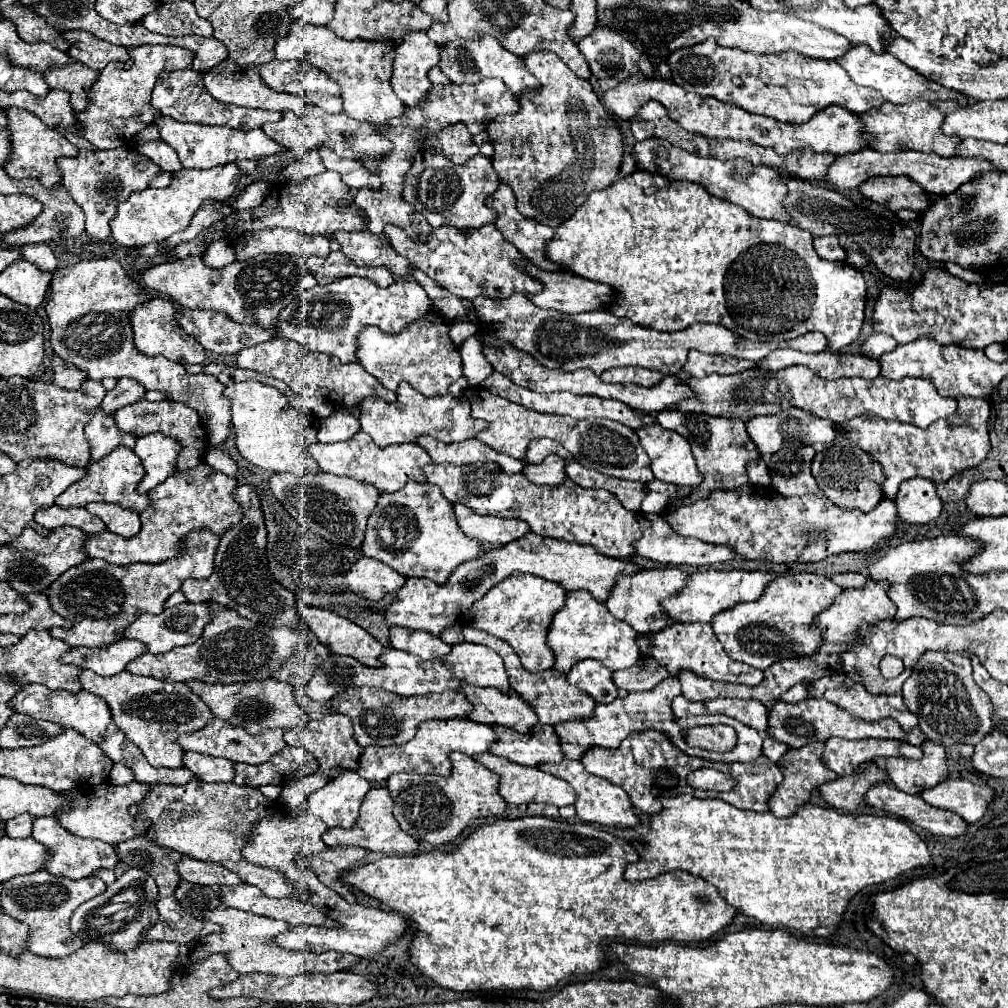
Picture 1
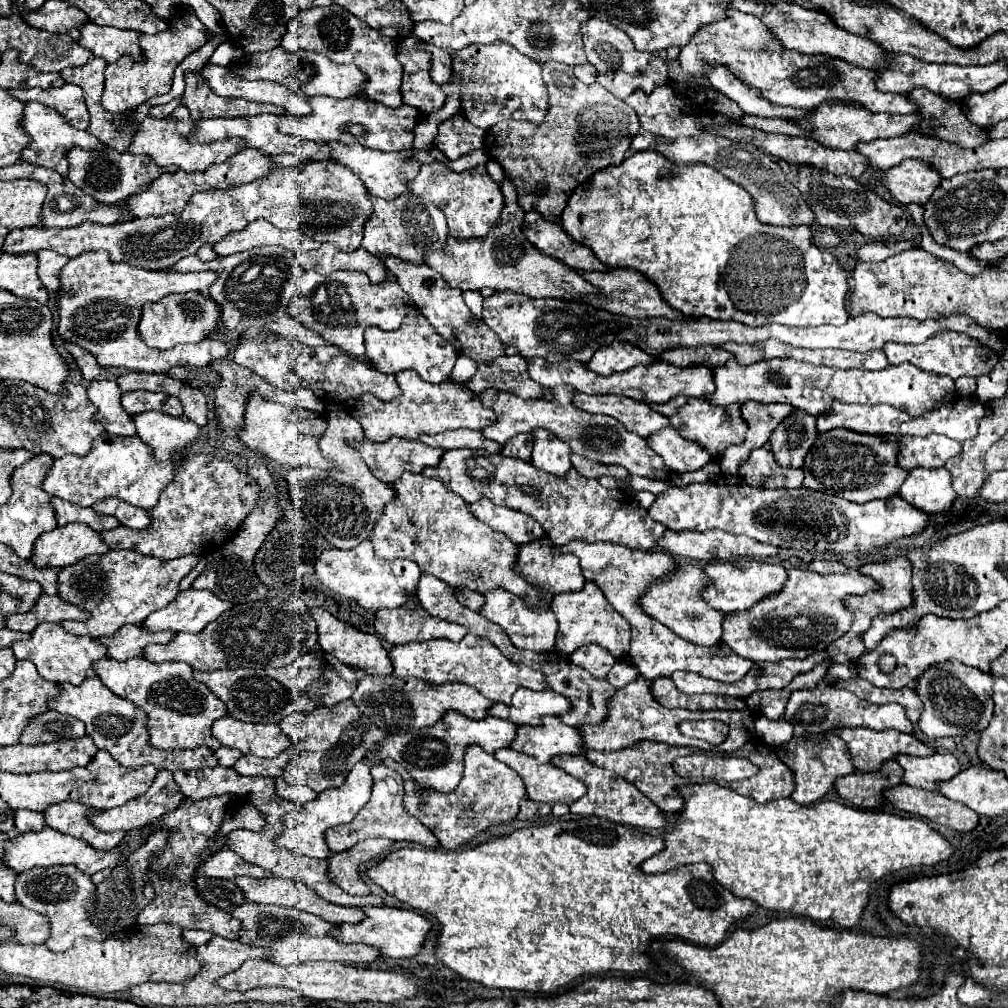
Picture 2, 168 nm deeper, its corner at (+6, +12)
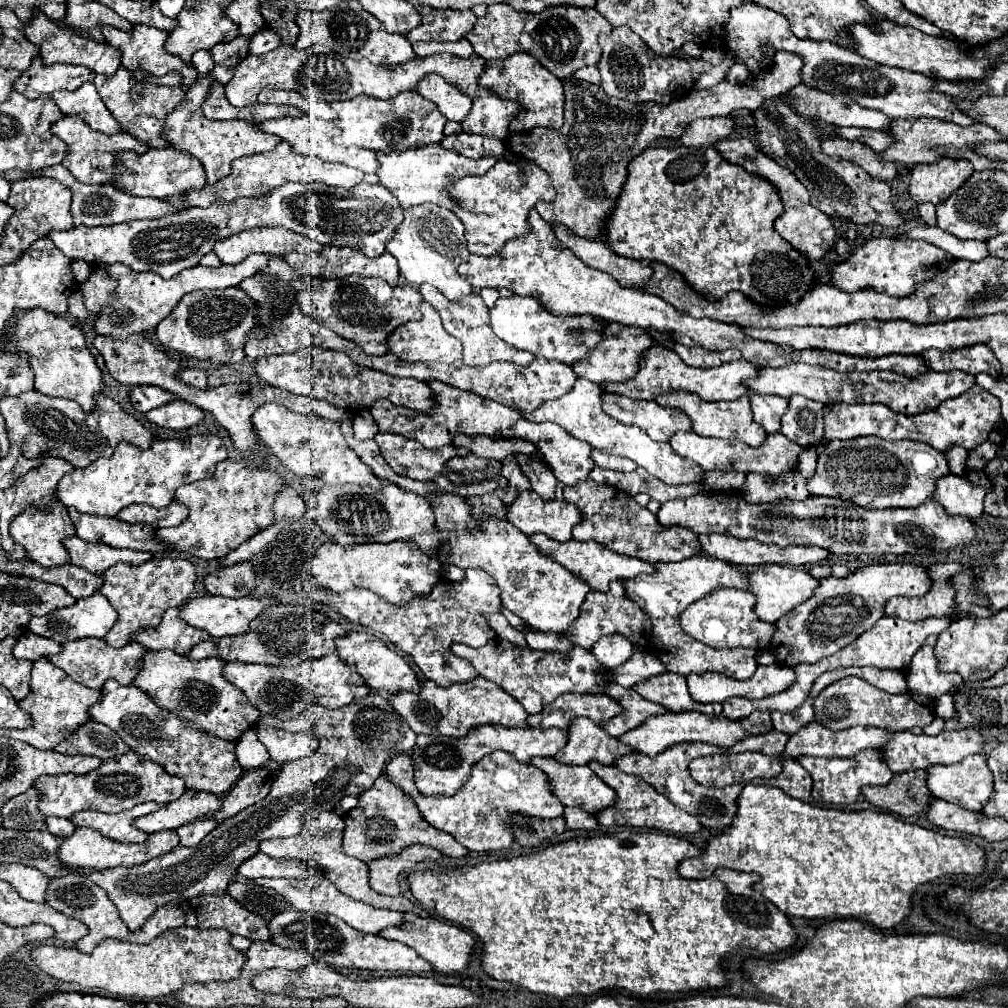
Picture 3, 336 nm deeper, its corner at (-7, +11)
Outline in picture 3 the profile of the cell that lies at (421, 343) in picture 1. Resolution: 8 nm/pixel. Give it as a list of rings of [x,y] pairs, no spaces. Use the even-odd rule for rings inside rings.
[[[421,302],[419,306],[421,310],[421,320],[417,322],[405,322],[399,328],[395,328],[389,338],[389,352],[393,352],[399,360],[407,360],[407,362],[445,362],[445,364],[453,364],[453,366],[463,366],[463,348],[461,342],[457,338],[453,338],[441,324],[439,312],[429,304],[429,302]]]

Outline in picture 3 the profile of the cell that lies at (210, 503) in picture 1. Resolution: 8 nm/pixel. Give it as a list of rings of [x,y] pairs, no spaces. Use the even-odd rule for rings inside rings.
[[[223,460],[211,478],[181,486],[175,500],[189,508],[189,518],[175,528],[157,530],[159,540],[167,542],[173,552],[195,554],[201,560],[223,558],[239,544],[273,524],[273,502],[287,480],[273,468],[253,466],[245,460]]]

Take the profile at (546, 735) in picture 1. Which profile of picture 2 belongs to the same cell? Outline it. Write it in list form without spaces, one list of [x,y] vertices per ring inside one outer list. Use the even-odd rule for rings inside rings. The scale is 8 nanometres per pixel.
[[[546,715],[536,727],[518,725],[516,739],[510,747],[532,757],[538,763],[548,763],[552,755],[584,753],[580,733],[552,715]]]

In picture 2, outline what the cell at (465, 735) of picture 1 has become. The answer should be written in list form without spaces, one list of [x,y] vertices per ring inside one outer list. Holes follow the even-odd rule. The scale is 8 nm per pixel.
[[[446,711],[446,715],[436,721],[432,727],[426,727],[420,733],[406,733],[406,735],[392,735],[392,739],[384,739],[378,743],[378,749],[366,753],[368,763],[380,763],[384,757],[392,757],[394,761],[402,763],[406,771],[416,779],[416,783],[424,787],[432,787],[436,791],[452,791],[460,779],[464,769],[464,749],[468,745],[480,745],[486,753],[494,753],[496,749],[508,747],[516,735],[516,725],[506,719],[486,717],[486,719],[468,719],[458,711]]]

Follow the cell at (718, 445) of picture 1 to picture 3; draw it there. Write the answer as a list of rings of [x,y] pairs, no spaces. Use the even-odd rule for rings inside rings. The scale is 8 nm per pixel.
[[[673,390],[673,392],[667,392],[667,394],[659,394],[655,398],[655,402],[659,406],[669,406],[669,408],[683,410],[693,422],[693,432],[699,434],[699,436],[721,436],[721,438],[727,438],[727,440],[739,440],[739,442],[743,442],[747,446],[753,446],[753,448],[761,446],[765,436],[767,436],[767,432],[753,420],[747,396],[741,396],[741,398],[731,400],[731,402],[707,402],[707,400],[701,400],[693,392]]]

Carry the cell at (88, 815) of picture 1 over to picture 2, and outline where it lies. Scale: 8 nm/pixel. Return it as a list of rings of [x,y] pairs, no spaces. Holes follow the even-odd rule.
[[[158,771],[148,791],[122,807],[106,809],[92,815],[92,825],[100,831],[130,831],[150,825],[154,819],[172,811],[184,795],[174,783],[170,771]]]

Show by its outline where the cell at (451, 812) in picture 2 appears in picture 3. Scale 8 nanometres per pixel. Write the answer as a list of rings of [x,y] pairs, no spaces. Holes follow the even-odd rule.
[[[493,752],[479,760],[467,782],[453,796],[423,796],[413,782],[413,758],[407,754],[395,756],[385,766],[389,780],[401,788],[415,802],[421,818],[433,828],[449,832],[461,846],[471,852],[495,852],[509,848],[513,842],[511,814],[525,814],[537,818],[563,816],[563,804],[553,796],[545,772],[533,764],[521,764],[507,752]]]

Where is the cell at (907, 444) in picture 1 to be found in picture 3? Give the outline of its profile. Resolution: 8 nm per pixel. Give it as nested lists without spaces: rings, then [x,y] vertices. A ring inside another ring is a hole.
[[[951,448],[945,458],[949,462],[949,468],[951,468],[951,474],[955,476],[963,476],[967,474],[967,466],[965,466],[965,460],[967,460],[967,450],[965,448]]]

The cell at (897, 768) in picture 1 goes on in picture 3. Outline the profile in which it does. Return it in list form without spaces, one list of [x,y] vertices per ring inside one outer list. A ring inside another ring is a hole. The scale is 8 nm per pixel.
[[[969,756],[961,764],[929,768],[927,786],[941,800],[981,812],[993,792],[993,776],[983,756]]]

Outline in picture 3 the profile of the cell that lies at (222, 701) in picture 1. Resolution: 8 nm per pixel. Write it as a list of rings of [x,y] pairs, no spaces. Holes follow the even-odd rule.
[[[333,652],[319,660],[305,660],[299,666],[267,666],[267,664],[245,664],[245,662],[227,662],[223,668],[223,676],[231,680],[237,688],[245,692],[251,704],[255,704],[263,714],[273,714],[279,720],[291,720],[305,710],[307,704],[317,702],[327,708],[341,708],[355,698],[363,698],[371,692],[371,688],[339,660],[339,654]]]

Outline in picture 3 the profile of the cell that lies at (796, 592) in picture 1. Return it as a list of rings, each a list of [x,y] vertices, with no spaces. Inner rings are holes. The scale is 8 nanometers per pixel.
[[[877,564],[859,568],[847,578],[825,578],[805,604],[797,606],[785,620],[777,622],[775,640],[767,650],[787,666],[797,664],[797,660],[813,664],[845,648],[845,644],[851,644],[861,632],[883,618],[885,604],[891,596],[925,596],[931,584],[933,580],[921,564]]]

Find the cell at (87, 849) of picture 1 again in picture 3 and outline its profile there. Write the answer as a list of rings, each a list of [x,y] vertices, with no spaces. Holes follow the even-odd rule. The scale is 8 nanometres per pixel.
[[[145,802],[139,804],[131,810],[119,812],[119,814],[101,814],[101,812],[77,812],[77,816],[73,816],[73,824],[75,826],[87,826],[87,828],[97,828],[101,834],[113,838],[113,840],[121,840],[121,842],[135,842],[141,844],[147,840],[147,832],[135,828],[135,820],[151,814],[155,810],[165,808],[167,804],[157,804],[157,802]]]

